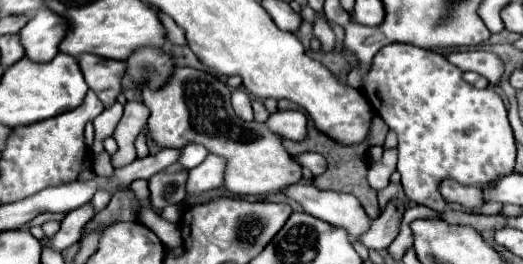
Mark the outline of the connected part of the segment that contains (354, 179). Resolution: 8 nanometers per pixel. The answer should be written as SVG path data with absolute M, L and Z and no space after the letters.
M374 114L372 118L372 126L370 126L370 136L366 142L358 144L358 146L338 146L334 140L326 138L324 134L320 134L318 130L314 130L312 122L308 124L308 136L302 140L302 142L294 142L294 140L288 140L282 136L282 144L286 150L312 150L312 152L318 152L326 158L328 162L328 168L326 172L322 172L320 176L314 176L314 186L318 190L334 190L334 192L348 192L348 194L354 194L362 208L366 210L366 214L374 220L380 216L380 208L378 208L378 200L376 200L376 190L370 188L368 180L366 180L366 174L368 174L368 164L366 164L366 154L372 146L380 146L384 144L386 140L386 134L388 134L388 126Z

